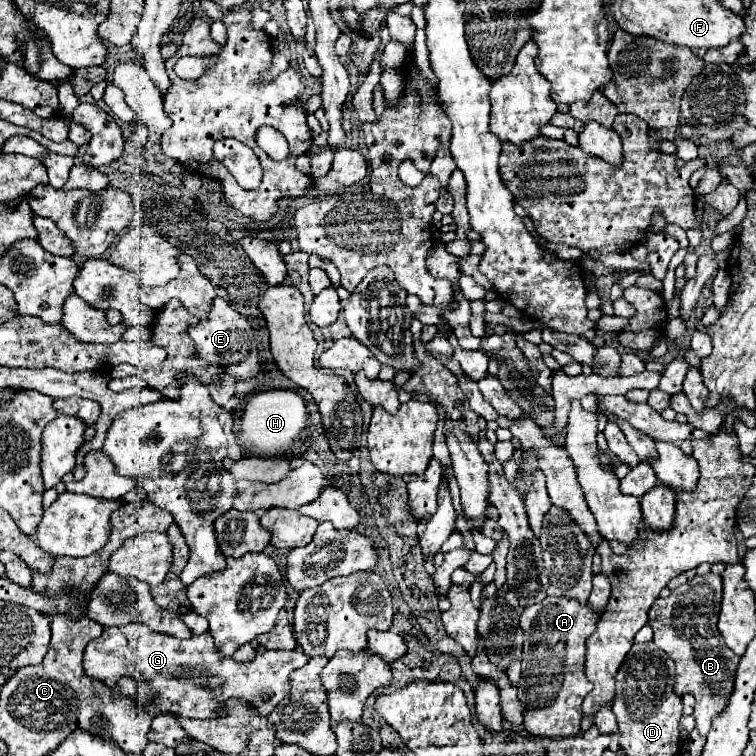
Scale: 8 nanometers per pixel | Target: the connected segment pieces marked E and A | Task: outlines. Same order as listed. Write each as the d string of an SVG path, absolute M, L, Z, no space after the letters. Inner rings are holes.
M214 298L208 318L188 328L188 336L194 340L194 356L198 360L220 366L222 370L232 374L232 378L252 378L260 372L254 330L250 322L238 310L234 310L224 298Z
M548 596L540 604L524 608L520 628L524 634L522 646L522 678L518 682L518 698L528 708L524 728L534 736L576 736L582 722L582 700L592 690L592 682L584 674L586 638L592 634L600 616L590 604L580 604L576 598Z

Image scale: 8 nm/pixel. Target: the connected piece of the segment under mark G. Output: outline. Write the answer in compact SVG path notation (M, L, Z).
M140 622L104 628L102 636L92 640L84 652L86 674L106 682L112 694L120 696L114 688L120 676L134 676L142 682L150 682L156 690L154 706L140 706L146 714L158 716L172 712L188 718L220 716L222 702L228 698L244 698L246 702L254 704L260 716L266 716L288 696L290 674L304 666L304 662L308 662L308 656L300 650L270 650L258 654L252 662L238 664L232 658L218 654L210 634L178 640L152 632Z

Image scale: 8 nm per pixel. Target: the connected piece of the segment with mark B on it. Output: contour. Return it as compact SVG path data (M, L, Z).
M708 572L704 576L694 576L686 584L672 590L668 598L658 598L650 612L648 624L654 630L654 644L664 650L676 664L676 694L686 690L694 694L694 720L696 730L706 736L710 724L716 716L720 716L732 696L736 666L740 656L728 650L724 638L718 632L718 612L722 602L722 582L720 576Z

